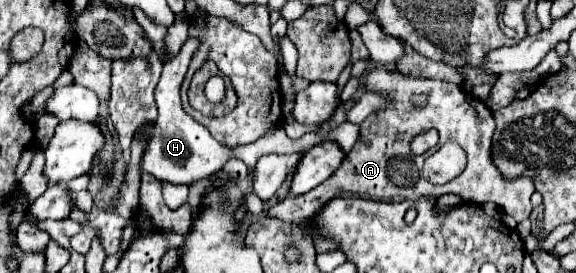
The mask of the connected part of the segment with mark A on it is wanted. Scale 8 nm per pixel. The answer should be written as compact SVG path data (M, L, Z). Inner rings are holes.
M375 62L370 73L366 73L364 77L364 85L368 91L378 91L386 95L392 103L382 111L370 115L360 125L358 143L348 153L346 163L342 163L342 167L338 167L338 171L332 177L328 177L324 183L320 183L318 187L314 187L304 195L288 195L284 201L280 201L268 211L270 217L278 217L282 221L296 225L306 225L312 219L312 215L324 207L326 201L338 197L340 193L360 193L384 201L392 201L392 199L418 201L422 197L438 199L444 193L456 193L468 203L470 201L496 203L506 215L514 217L518 223L530 217L532 213L530 197L534 193L534 183L528 177L504 181L502 175L496 171L496 167L490 163L490 139L494 133L494 119L492 119L492 111L482 101L472 99L470 95L466 97L466 91L462 91L454 83L444 83L436 79L410 79L398 71L392 71ZM412 95L426 95L428 97L426 105L416 107L412 103ZM426 129L436 129L440 133L438 145L426 151L424 155L412 155L412 151L408 149L410 139ZM446 141L454 141L466 151L468 165L462 171L462 175L448 181L446 185L432 185L422 177L422 163L430 153L440 149Z

